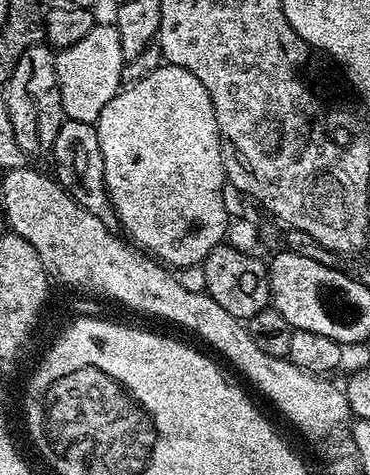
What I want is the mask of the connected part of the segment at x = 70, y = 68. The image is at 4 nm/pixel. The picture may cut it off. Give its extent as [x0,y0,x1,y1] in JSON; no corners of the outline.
[56,24,128,123]

